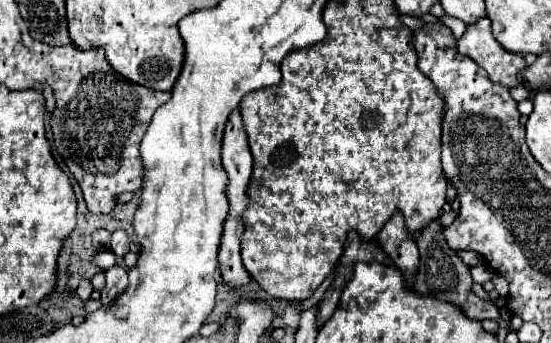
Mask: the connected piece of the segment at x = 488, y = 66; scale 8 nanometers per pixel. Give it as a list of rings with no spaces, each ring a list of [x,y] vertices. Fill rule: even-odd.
[[[479,18],[475,24],[469,24],[465,34],[457,40],[457,52],[469,56],[479,64],[491,82],[503,84],[507,88],[519,86],[523,80],[521,70],[527,66],[521,54],[511,54],[499,46],[491,34],[489,18]]]

